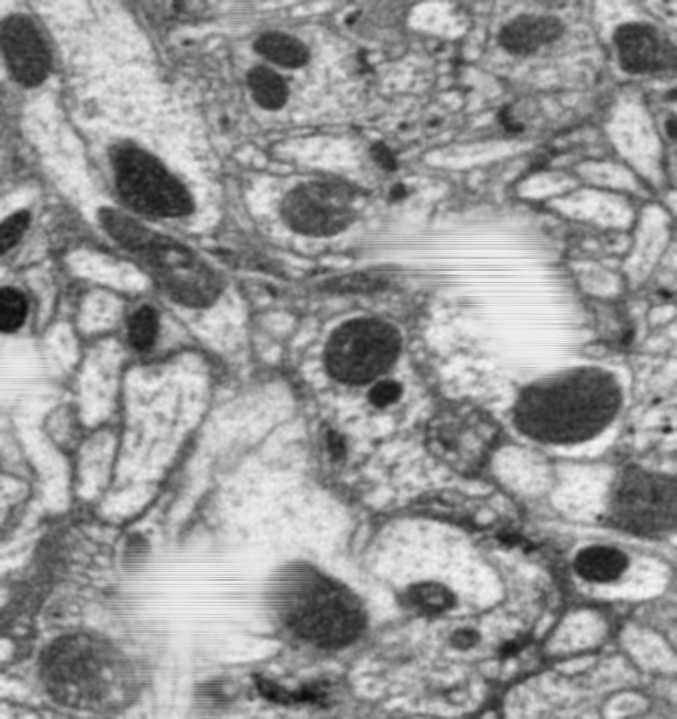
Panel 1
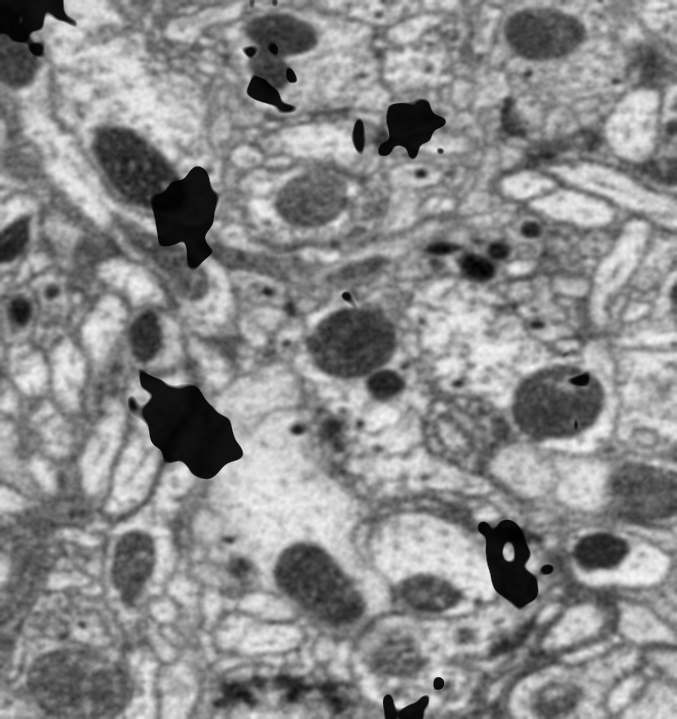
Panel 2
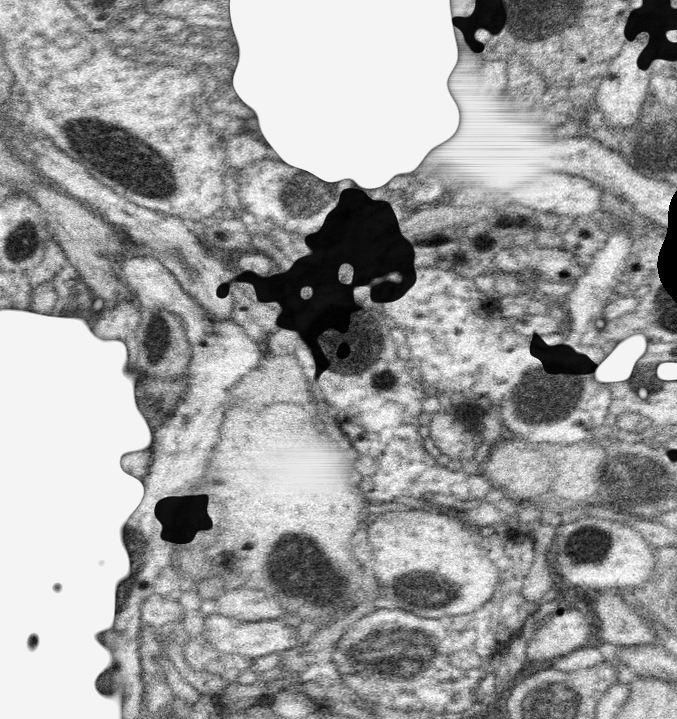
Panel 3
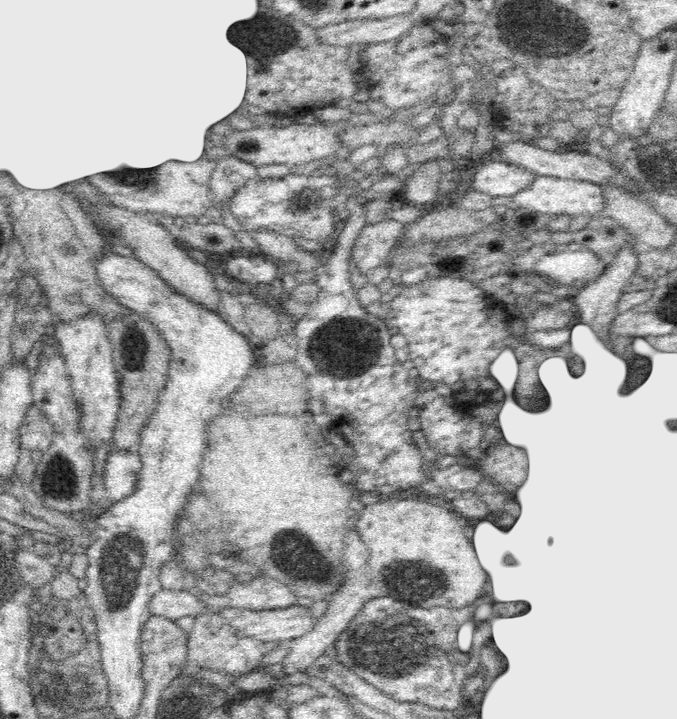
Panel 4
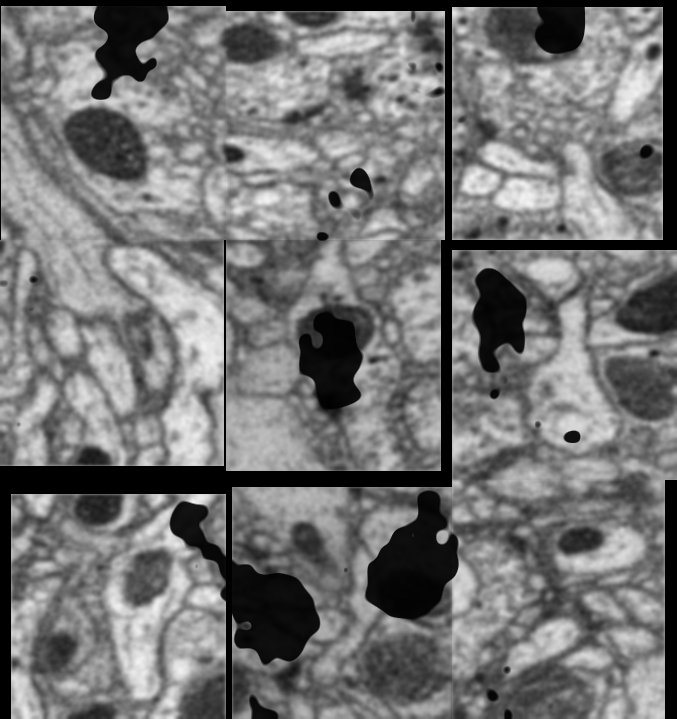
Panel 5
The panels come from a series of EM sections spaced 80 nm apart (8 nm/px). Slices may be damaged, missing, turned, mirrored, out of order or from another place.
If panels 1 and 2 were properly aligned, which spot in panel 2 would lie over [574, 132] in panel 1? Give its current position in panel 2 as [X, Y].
[576, 139]

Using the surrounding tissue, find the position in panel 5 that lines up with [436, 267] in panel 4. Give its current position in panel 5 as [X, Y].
[434, 252]

